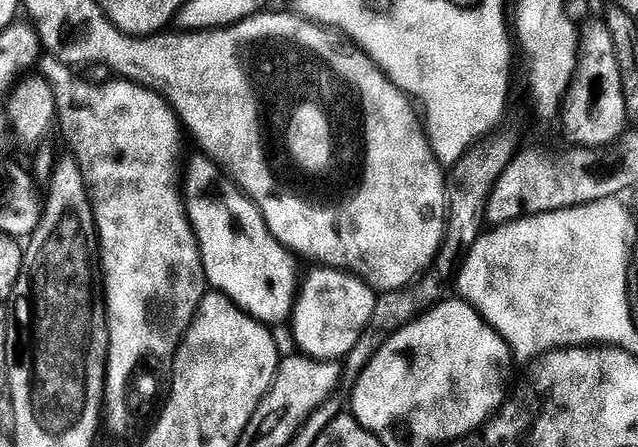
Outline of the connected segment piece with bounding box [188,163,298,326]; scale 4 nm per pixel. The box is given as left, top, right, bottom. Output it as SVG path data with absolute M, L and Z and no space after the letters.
M211 163L204 172L196 172L192 184L208 184L208 188L200 188L204 200L192 200L192 208L188 211L188 220L200 244L207 283L215 291L229 296L241 310L260 323L269 326L277 326L283 320L285 323L296 307L298 295L297 261L293 253L277 242L254 201L248 199L232 180L225 178L216 164Z

